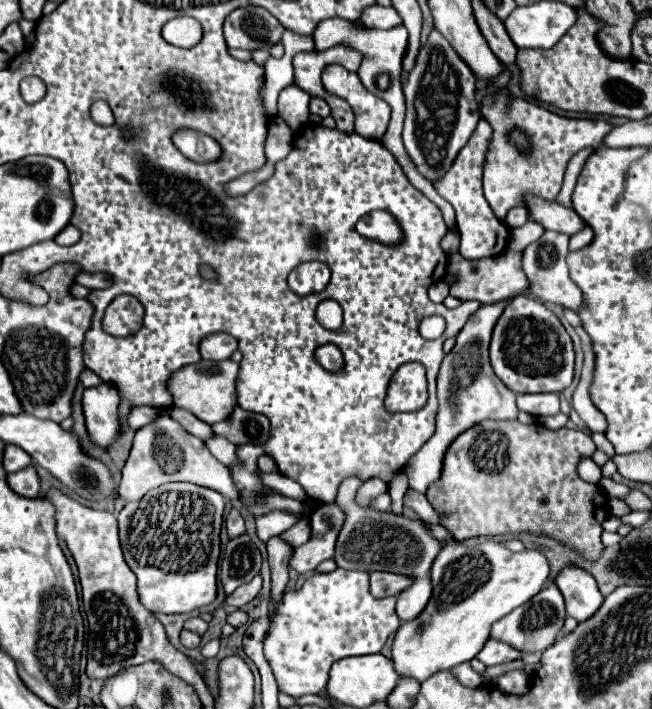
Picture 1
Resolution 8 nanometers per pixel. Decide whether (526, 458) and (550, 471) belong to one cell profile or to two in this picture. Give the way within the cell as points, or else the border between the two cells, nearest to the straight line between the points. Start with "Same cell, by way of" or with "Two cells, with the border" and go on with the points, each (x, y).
Same cell, by way of (531, 463)

